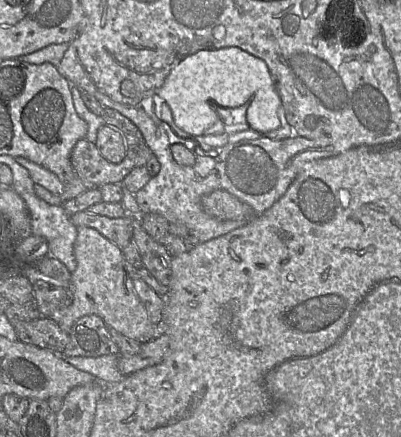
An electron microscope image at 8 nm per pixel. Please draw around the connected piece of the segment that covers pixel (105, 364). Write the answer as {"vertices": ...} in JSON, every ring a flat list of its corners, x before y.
{"vertices":[[119,354,100,357,65,357,62,358,76,369,93,375,103,384,116,384,125,376,118,370]]}

